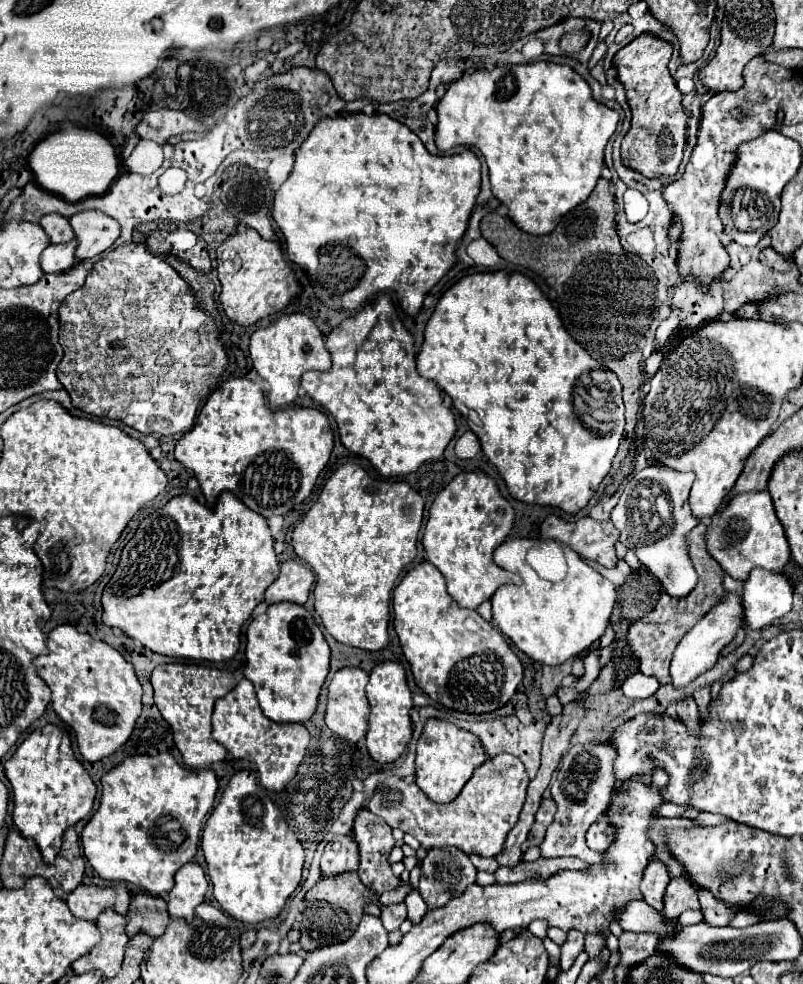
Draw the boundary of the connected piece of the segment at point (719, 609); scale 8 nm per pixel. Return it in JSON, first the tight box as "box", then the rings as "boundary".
{"box":[670,592,744,688],"boundary":[[[728,592],[720,604],[716,604],[678,644],[674,658],[672,658],[672,666],[670,666],[670,676],[672,676],[672,686],[674,688],[684,688],[688,686],[692,680],[696,680],[700,674],[704,674],[706,670],[710,670],[718,656],[720,650],[734,638],[740,620],[744,618],[742,614],[742,598],[738,594]]]}

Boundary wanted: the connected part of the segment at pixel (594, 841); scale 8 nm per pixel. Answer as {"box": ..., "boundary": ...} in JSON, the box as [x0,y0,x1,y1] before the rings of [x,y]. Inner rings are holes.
{"box":[586,818,614,852],"boundary":[[[598,818],[586,832],[586,842],[596,852],[604,852],[612,844],[612,840],[614,840],[614,830],[604,818]]]}

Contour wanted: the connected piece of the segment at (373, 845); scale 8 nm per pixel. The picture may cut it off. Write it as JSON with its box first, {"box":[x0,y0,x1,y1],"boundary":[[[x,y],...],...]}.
{"box":[352,808,400,894],"boundary":[[[362,808],[354,820],[352,832],[360,848],[360,880],[378,894],[394,890],[400,880],[390,872],[388,864],[388,854],[394,848],[392,828],[370,814],[370,810]]]}

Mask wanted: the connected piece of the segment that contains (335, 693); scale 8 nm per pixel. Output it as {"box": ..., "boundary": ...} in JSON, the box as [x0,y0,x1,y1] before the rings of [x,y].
{"box":[326,666,368,742],"boundary":[[[348,666],[334,674],[328,686],[328,706],[326,706],[326,726],[350,742],[358,742],[366,736],[368,730],[368,700],[366,700],[368,674],[362,668]]]}

